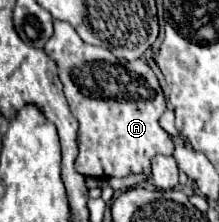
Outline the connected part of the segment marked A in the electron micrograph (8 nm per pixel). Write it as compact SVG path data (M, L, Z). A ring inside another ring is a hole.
M54 21L54 35L48 39L44 51L56 61L58 77L64 83L64 95L68 99L72 115L78 119L78 157L74 169L84 177L128 177L128 175L150 175L150 161L154 155L172 155L174 141L158 125L158 119L166 111L164 95L156 75L144 61L118 61L108 49L84 43L74 27L66 21Z

